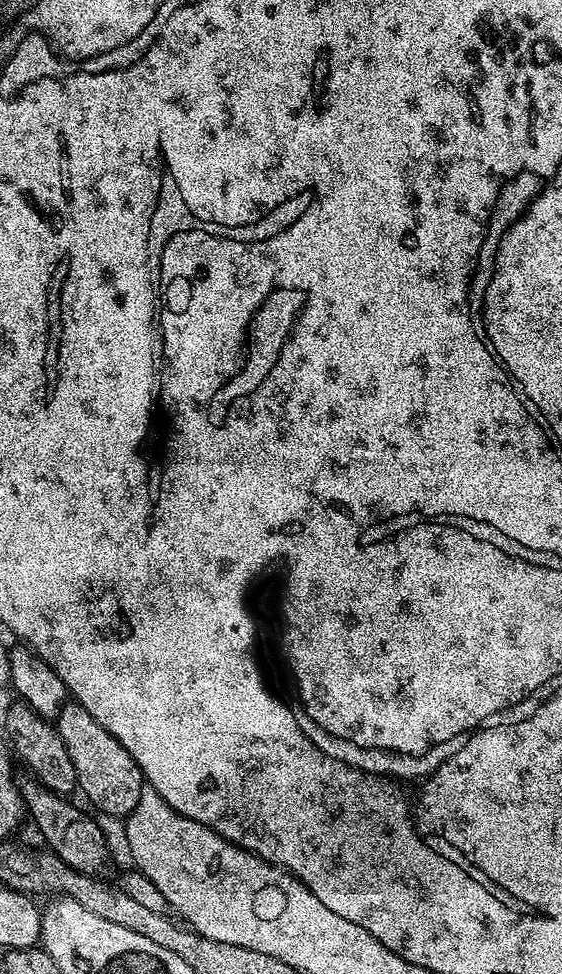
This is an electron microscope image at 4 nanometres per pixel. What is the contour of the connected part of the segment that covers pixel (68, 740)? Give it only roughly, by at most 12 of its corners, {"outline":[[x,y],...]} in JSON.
{"outline":[[69,702],[56,732],[77,789],[127,818],[146,787],[130,750]]}

